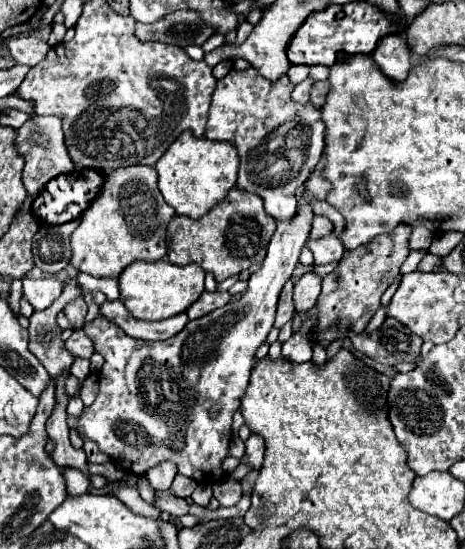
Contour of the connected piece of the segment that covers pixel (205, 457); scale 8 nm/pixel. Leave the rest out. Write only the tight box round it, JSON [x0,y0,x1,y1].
[78,157,330,485]

